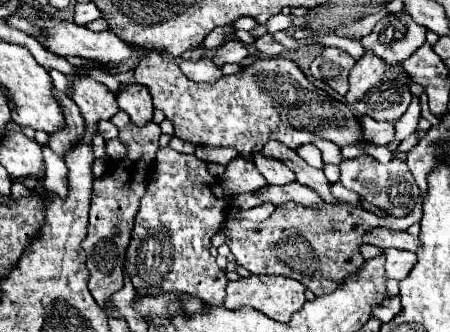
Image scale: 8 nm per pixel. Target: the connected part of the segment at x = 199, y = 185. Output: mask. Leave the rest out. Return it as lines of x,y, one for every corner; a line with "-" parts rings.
171,147
159,149
155,157
155,169
149,177
147,191
141,199
139,213
135,217
133,237
127,249
127,271
133,281
133,287
139,293
159,295
159,293
189,293
199,297
209,305
223,305
225,301
225,285
227,277
215,263
211,255
211,235
215,235
225,223
225,209
229,205
229,197
223,193
219,179
209,175
207,165
199,161
195,155
181,155

